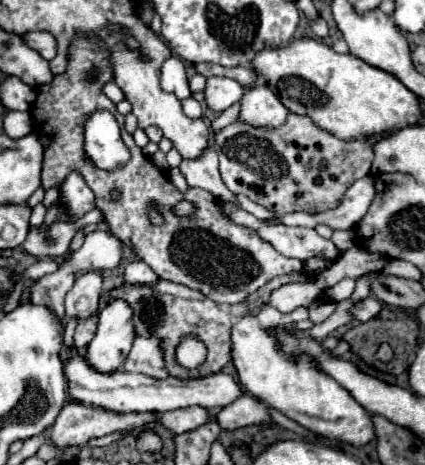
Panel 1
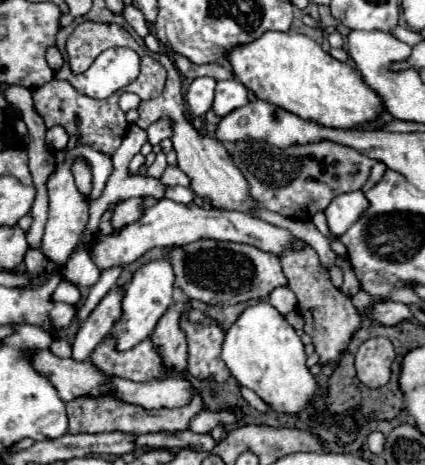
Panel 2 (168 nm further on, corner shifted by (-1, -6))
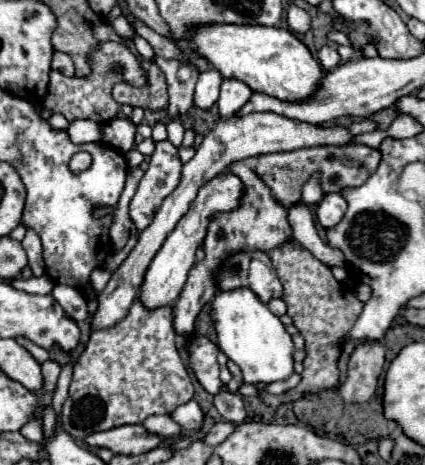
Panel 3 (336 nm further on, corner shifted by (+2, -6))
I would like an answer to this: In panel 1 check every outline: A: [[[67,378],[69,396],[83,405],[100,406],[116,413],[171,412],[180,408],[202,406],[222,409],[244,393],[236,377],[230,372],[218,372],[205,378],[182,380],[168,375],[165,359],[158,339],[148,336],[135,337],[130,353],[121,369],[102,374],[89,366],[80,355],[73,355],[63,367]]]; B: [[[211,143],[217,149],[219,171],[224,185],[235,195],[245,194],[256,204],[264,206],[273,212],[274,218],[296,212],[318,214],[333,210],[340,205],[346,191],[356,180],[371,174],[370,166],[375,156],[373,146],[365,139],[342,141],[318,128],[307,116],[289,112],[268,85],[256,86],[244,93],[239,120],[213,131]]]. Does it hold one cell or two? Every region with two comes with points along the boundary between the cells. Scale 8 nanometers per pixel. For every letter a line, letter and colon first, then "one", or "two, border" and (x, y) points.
A: two, border (122, 367), (124, 370), (144, 373), (154, 378), (168, 377)
B: two, border (289, 112), (279, 125), (272, 128), (264, 128), (238, 120)

